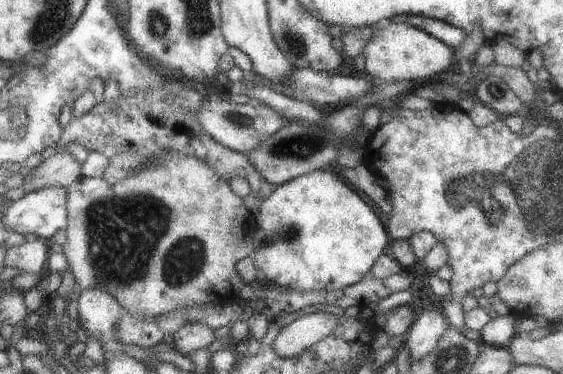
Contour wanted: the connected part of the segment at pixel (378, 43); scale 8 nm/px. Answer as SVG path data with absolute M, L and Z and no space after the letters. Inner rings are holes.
M384 22L370 26L373 36L363 48L365 72L379 82L421 81L425 76L433 76L445 70L454 59L454 49L437 40L424 30L405 23Z

